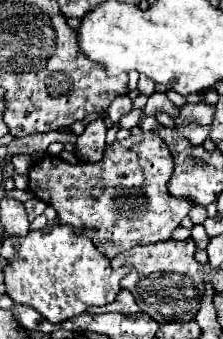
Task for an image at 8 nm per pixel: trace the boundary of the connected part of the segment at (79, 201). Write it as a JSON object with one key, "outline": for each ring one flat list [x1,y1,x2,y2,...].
{"outline":[[143,132,129,136,121,142,115,140,111,146,107,146,103,159,97,163,69,164,57,156,45,154,37,162,33,162,29,170,29,188,39,200,43,200,45,204,57,210,57,218,61,224,71,226,77,236,89,236,103,256,115,258,117,254,133,246,145,246,145,244,169,240,173,230,193,208,191,202,167,196,173,166,175,164,171,160,171,152,167,144,163,144,163,140,159,140,157,134]]}

